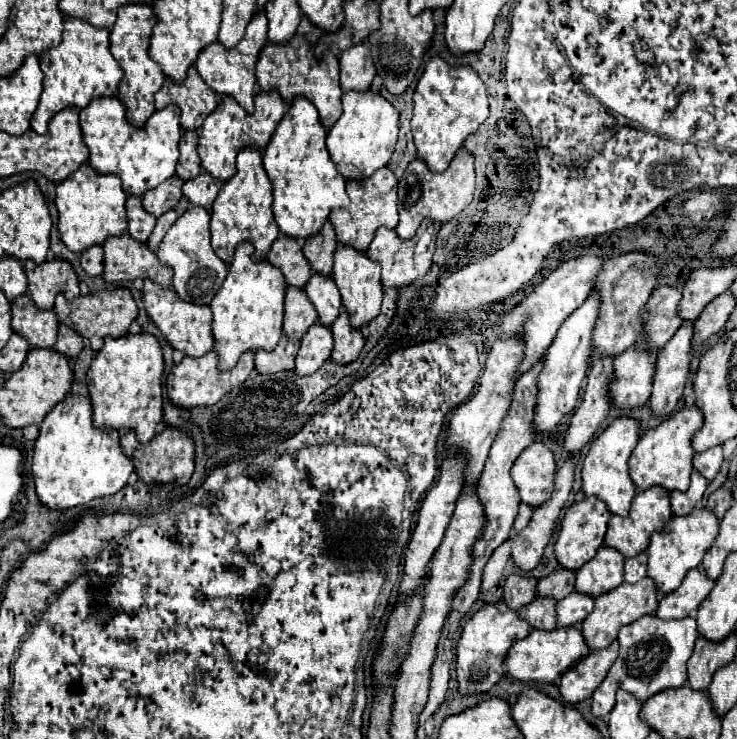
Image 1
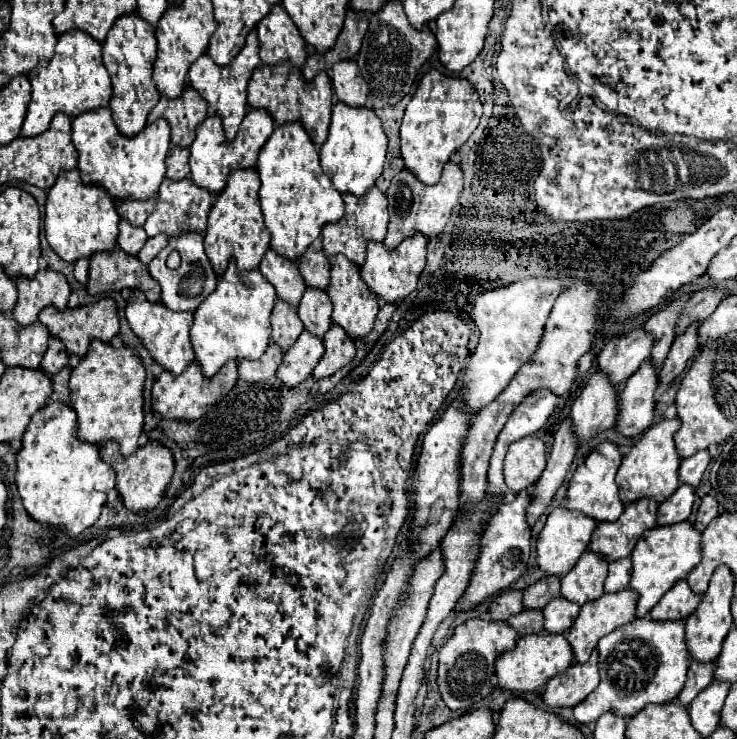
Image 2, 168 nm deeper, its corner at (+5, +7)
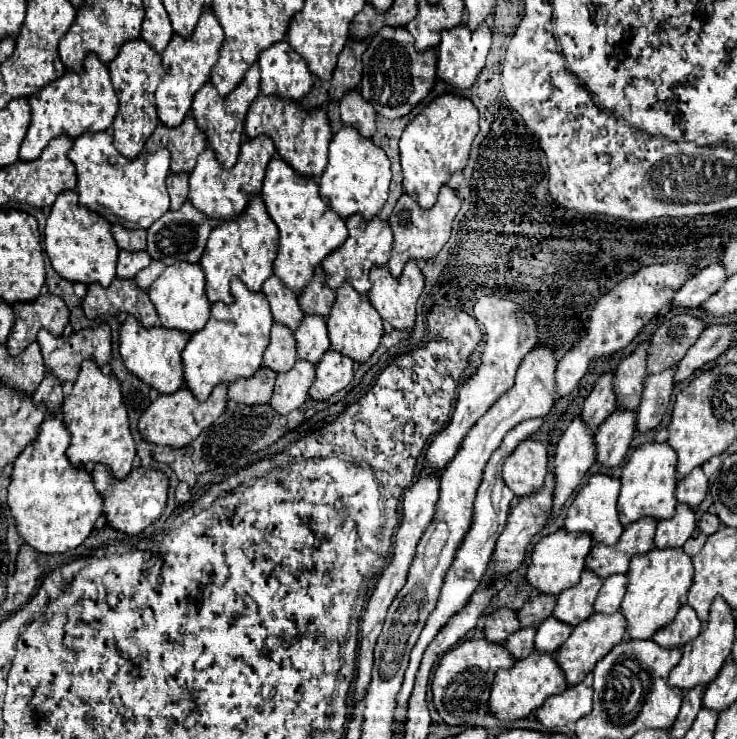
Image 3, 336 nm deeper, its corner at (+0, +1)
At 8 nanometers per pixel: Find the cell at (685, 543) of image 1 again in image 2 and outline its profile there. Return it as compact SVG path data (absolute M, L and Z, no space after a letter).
M688 521L672 527L654 527L652 531L644 531L630 559L632 559L630 589L638 593L636 617L646 617L650 609L662 599L662 595L668 589L672 589L676 581L686 579L688 573L700 563L700 533Z

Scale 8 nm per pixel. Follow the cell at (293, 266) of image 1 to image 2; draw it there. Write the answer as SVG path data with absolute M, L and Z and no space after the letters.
M268 249L260 263L260 273L268 283L274 285L278 299L290 303L292 307L298 307L306 287L298 275L300 271L296 263L288 263L286 259L280 259L280 255L276 255L272 249Z

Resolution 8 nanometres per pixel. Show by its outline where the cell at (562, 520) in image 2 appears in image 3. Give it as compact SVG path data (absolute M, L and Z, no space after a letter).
M559 529L545 535L533 549L531 565L527 569L527 581L533 585L533 589L553 595L559 595L561 591L577 585L581 571L585 569L585 557L591 551L591 545L593 539L589 537L589 533L569 533L567 529Z

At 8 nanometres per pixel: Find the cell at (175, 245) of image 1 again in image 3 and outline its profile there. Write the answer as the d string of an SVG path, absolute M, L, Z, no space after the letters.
M179 261L177 265L169 265L149 287L149 297L157 307L161 325L167 329L181 329L187 333L199 331L211 317L211 303L205 293L205 283L205 271L199 267L199 263Z

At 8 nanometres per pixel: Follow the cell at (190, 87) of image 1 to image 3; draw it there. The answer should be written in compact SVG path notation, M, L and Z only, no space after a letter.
M189 113L181 125L167 127L163 123L157 125L153 135L145 143L145 151L157 151L159 147L167 147L171 153L171 171L191 173L199 153L207 147L205 133L199 129L197 121L193 121L193 115Z

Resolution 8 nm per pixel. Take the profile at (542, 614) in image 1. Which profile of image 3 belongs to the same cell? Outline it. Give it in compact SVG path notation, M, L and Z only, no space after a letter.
M535 627L519 629L517 633L509 635L505 647L513 653L515 659L523 659L523 657L527 657L527 655L533 651L533 647L535 647L535 633L537 633Z

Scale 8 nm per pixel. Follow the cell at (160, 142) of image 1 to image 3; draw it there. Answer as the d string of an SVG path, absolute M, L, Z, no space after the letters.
M83 133L83 137L73 141L69 159L77 169L79 203L103 217L119 217L109 219L111 223L121 223L133 229L147 229L155 219L169 211L169 193L165 185L169 175L169 151L165 147L157 149L155 153L143 151L137 155L137 159L127 159L115 149L111 133Z

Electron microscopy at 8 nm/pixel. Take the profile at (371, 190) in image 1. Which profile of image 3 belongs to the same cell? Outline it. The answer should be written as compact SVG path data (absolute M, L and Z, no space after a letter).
M359 213L347 219L347 229L349 229L349 237L347 241L335 249L329 257L325 257L323 271L327 275L327 285L331 289L337 289L343 281L349 281L361 295L367 295L367 291L371 289L371 281L369 281L369 271L373 265L387 265L389 255L391 255L391 243L393 243L393 231L389 227L387 221L383 221L379 215L365 221Z

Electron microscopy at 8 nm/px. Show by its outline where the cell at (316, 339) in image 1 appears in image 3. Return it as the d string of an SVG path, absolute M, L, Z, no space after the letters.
M297 359L293 369L277 375L277 383L271 397L271 405L277 413L287 415L289 411L305 403L309 385L313 385L313 369L315 365L309 365L309 361Z

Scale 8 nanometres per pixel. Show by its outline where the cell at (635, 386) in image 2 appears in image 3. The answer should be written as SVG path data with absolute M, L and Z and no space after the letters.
M615 409L597 429L597 461L615 467L623 461L631 449L631 441L637 433L637 411Z

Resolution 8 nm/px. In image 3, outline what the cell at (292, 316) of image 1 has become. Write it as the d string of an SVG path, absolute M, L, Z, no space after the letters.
M273 325L271 343L263 355L263 365L273 371L289 371L297 361L297 341L293 341L293 331L285 325Z

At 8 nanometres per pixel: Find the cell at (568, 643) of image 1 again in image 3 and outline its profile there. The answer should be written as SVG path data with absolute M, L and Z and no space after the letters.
M533 651L529 657L515 661L511 669L499 669L495 673L495 681L493 681L491 697L489 697L489 711L503 721L527 717L531 711L539 709L547 697L555 693L563 693L565 689L567 689L567 681L555 657L551 653Z

